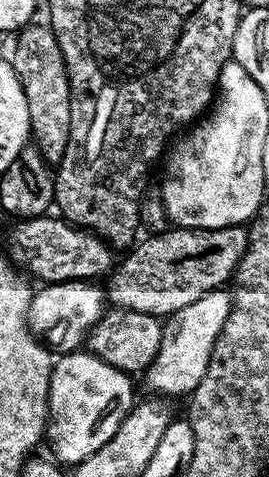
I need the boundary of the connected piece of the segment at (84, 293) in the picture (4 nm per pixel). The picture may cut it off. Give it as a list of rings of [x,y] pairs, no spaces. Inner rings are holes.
[[[54,281],[33,292],[28,308],[28,329],[53,354],[77,352],[87,342],[88,332],[106,312],[106,293],[92,281]]]

